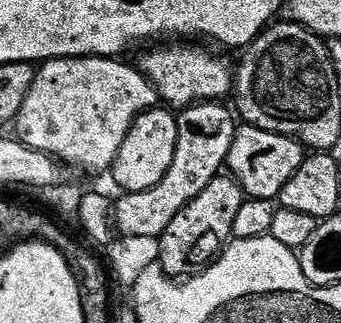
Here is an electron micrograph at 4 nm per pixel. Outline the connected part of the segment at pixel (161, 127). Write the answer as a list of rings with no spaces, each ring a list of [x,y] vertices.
[[[150,109],[142,111],[137,120],[131,125],[123,145],[119,149],[113,166],[111,176],[122,188],[122,192],[146,191],[163,177],[167,177],[167,169],[171,169],[171,161],[175,161],[175,149],[179,129],[177,128],[177,115],[172,110]]]

